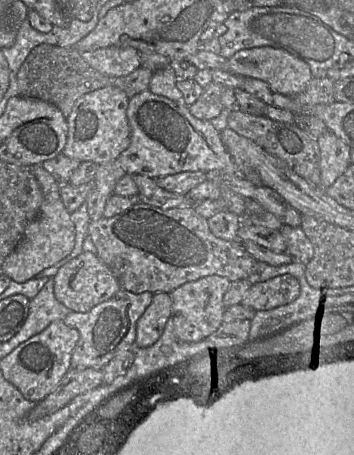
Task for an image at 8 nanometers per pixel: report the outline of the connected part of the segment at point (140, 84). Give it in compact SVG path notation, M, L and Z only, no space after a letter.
M40 44L33 48L17 73L19 95L32 97L55 105L68 117L75 102L84 94L107 86L114 86L123 90L129 98L144 90L148 86L153 72L142 66L131 73L120 76L106 76L93 69L80 55L75 47L58 47Z

